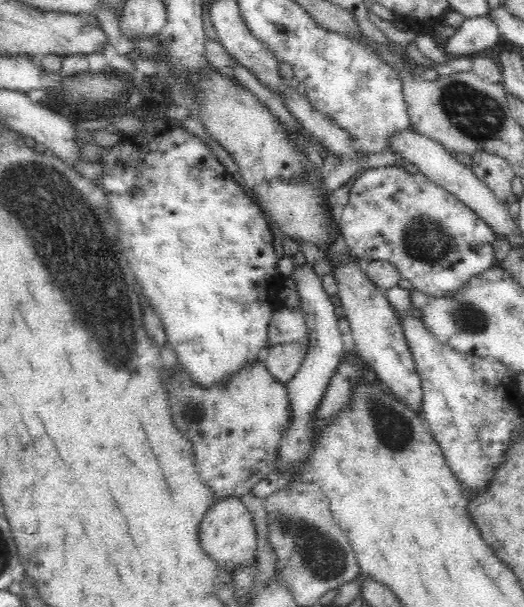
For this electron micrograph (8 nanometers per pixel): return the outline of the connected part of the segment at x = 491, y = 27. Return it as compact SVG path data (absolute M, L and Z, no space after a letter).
M475 16L467 18L456 28L451 38L446 38L447 44L443 47L445 53L453 56L471 56L473 53L485 50L499 44L499 27L490 16Z

